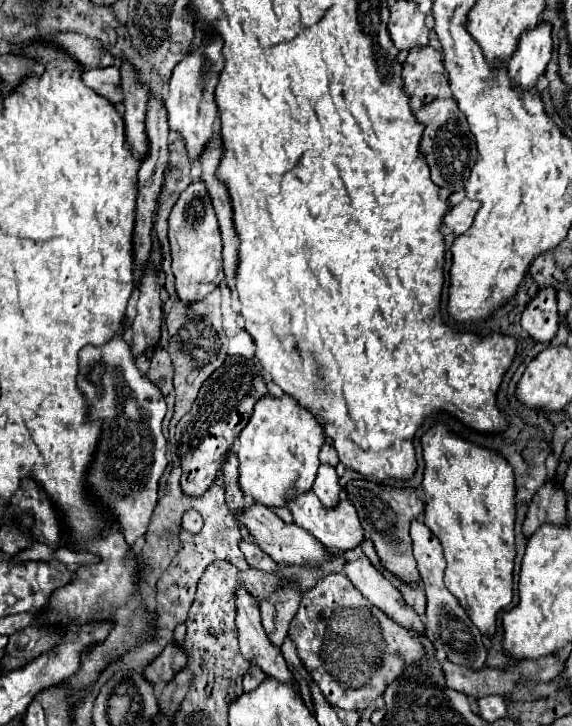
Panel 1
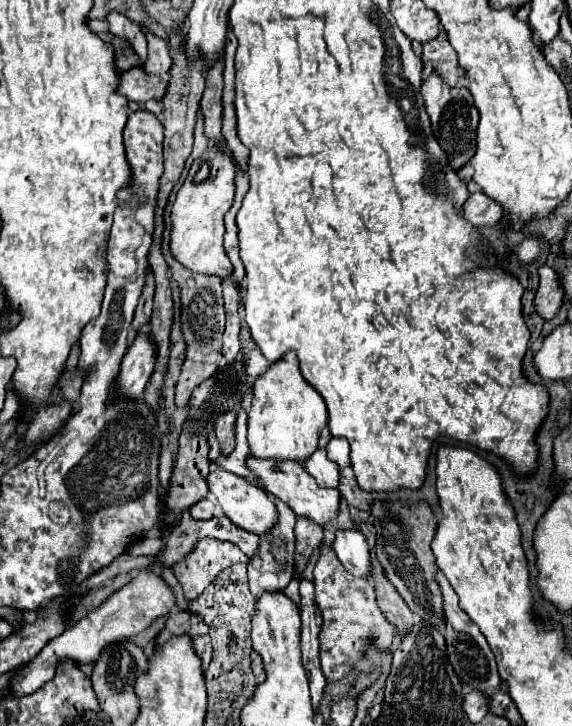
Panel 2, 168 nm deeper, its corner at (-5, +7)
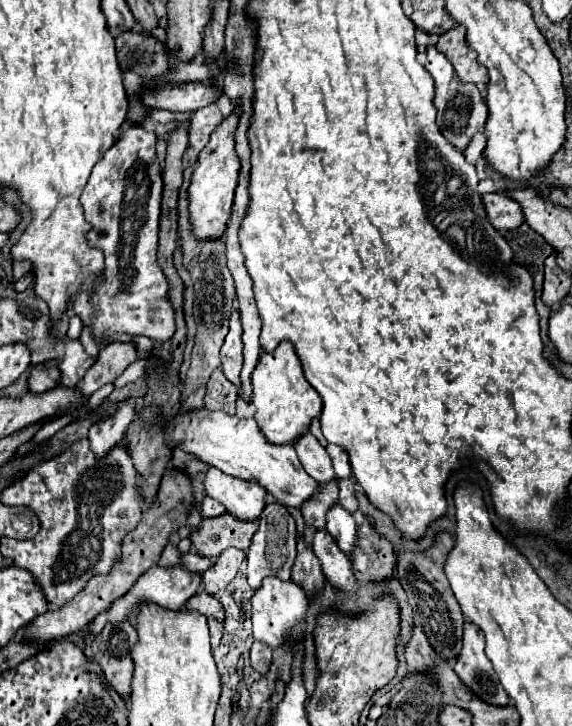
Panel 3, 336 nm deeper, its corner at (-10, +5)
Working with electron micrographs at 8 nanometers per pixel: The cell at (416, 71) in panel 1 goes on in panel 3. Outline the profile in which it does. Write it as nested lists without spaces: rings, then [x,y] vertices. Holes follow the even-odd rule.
[[[454,27],[454,29],[446,31],[444,35],[440,35],[436,49],[448,57],[448,61],[452,63],[452,67],[462,83],[474,83],[474,85],[482,87],[488,83],[486,67],[482,67],[476,61],[476,53],[472,53],[468,49],[464,35],[466,35],[466,31],[462,27]]]

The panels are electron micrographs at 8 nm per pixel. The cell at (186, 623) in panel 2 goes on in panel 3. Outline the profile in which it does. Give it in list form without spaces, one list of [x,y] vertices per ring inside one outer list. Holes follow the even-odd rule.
[[[196,593],[188,603],[186,607],[190,611],[200,611],[204,617],[214,617],[216,621],[224,621],[224,609],[222,605],[208,593]]]

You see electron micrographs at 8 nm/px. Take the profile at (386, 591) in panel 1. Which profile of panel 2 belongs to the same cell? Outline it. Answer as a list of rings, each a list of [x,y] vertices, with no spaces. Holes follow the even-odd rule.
[[[337,529],[333,539],[333,551],[337,553],[343,567],[357,577],[369,579],[371,551],[361,531],[357,529]]]

